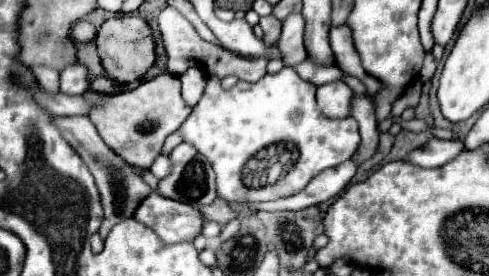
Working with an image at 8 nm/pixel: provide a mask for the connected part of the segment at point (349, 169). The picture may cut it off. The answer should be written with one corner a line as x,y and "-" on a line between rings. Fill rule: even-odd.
351,157
337,167
321,171
297,195
283,197
283,199
277,199
277,201
269,201
269,203
255,203
255,205
249,205
249,207
253,211
259,211
259,209
279,211
279,209
303,209
303,207
309,207
309,205
317,205
321,201
327,201
327,199
339,195
347,187
347,183
353,179
355,171
357,171
357,163
355,163
355,157

